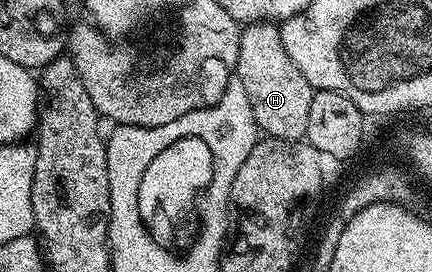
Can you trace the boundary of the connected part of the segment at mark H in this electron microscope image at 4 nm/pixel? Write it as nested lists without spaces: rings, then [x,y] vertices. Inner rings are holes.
[[[259,21],[242,27],[236,77],[248,93],[248,101],[252,101],[252,113],[263,134],[294,142],[305,138],[315,88],[288,57],[277,22]]]

